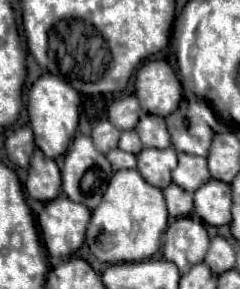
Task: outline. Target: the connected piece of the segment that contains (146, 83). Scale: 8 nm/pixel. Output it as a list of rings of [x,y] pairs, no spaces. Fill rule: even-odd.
[[[151,60],[135,76],[135,94],[145,112],[165,118],[179,106],[181,84],[165,60]]]

